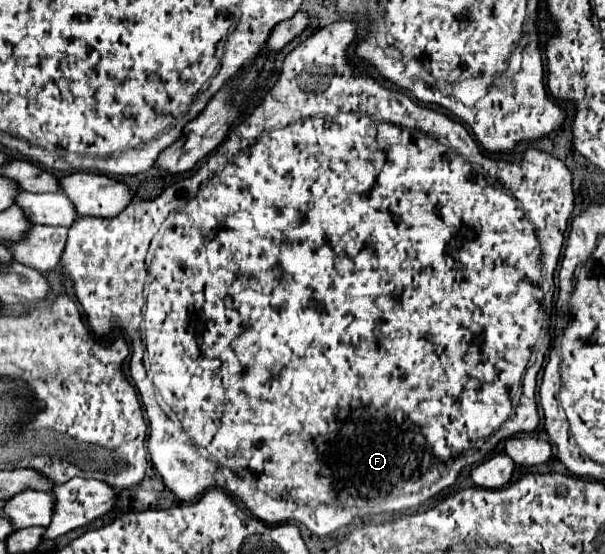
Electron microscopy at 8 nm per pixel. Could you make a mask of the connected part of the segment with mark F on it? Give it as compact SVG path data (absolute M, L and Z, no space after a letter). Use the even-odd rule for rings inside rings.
M338 21L332 23L320 31L316 31L312 37L302 41L296 49L292 49L282 63L280 75L276 83L266 91L266 95L242 117L242 121L228 133L226 141L222 141L216 151L208 157L206 163L200 165L200 169L192 177L184 177L174 181L160 197L154 201L138 201L130 203L122 213L116 217L78 217L70 229L68 229L68 243L62 255L62 265L68 271L76 297L80 305L84 307L88 315L88 323L96 335L104 335L110 331L118 331L118 327L130 337L132 341L132 379L134 385L138 387L146 417L150 421L150 437L148 437L148 453L150 459L156 467L156 471L162 475L164 483L174 491L176 497L182 501L194 501L196 497L204 495L208 489L224 489L228 491L234 499L242 501L252 515L256 515L260 521L276 525L276 523L302 523L310 529L310 533L322 537L328 535L336 529L346 527L354 517L368 515L368 513L382 513L382 511L400 511L400 507L414 507L430 499L432 495L440 493L442 489L450 487L458 473L468 467L476 465L486 455L500 443L504 437L516 435L516 433L532 433L538 427L538 409L536 409L536 375L540 371L542 359L534 357L536 343L542 339L542 329L546 323L546 315L552 307L552 295L554 295L554 269L562 251L562 241L564 241L564 231L568 217L574 209L574 191L572 191L572 175L568 167L542 151L528 149L524 159L518 163L502 161L492 155L486 155L472 135L466 131L466 127L458 121L452 121L444 113L426 109L414 101L410 101L400 89L394 87L384 87L378 81L374 81L368 75L358 75L352 71L348 65L346 57L346 47L356 37L356 25L352 21Z

